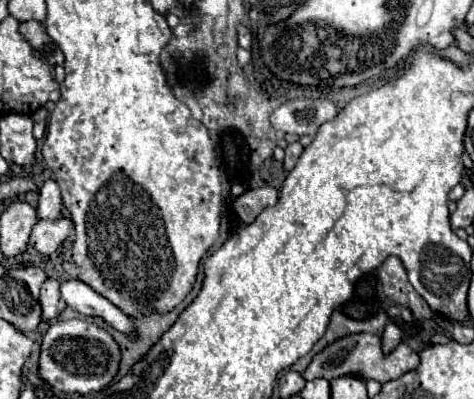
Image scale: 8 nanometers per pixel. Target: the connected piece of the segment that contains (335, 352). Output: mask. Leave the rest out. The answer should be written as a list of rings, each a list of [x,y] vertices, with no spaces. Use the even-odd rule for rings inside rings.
[[[352,333],[352,335],[340,337],[334,343],[326,345],[320,353],[314,355],[310,365],[302,373],[302,377],[304,379],[322,377],[322,379],[332,381],[332,379],[338,379],[338,377],[344,377],[344,375],[356,375],[356,377],[360,377],[364,381],[374,379],[378,383],[386,383],[386,381],[398,379],[402,373],[418,367],[418,361],[420,361],[418,353],[412,351],[406,343],[400,343],[390,353],[384,353],[380,343],[382,343],[382,337],[380,335],[372,335],[372,333]]]

